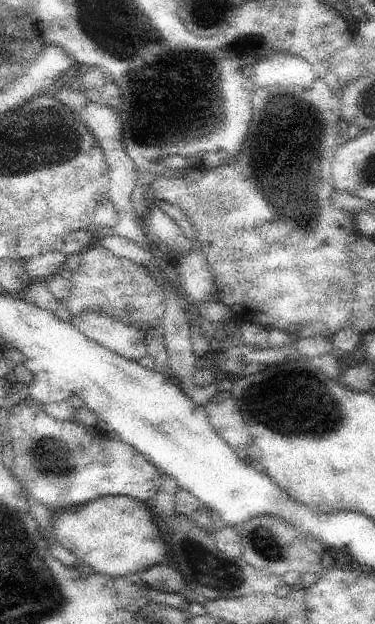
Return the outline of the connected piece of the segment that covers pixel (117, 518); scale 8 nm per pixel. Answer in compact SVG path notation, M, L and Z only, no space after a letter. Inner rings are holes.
M107 495L83 505L57 509L51 523L51 543L71 551L79 563L87 563L95 573L107 577L139 575L149 589L159 593L183 593L185 579L165 561L165 545L159 539L151 505L125 495Z

